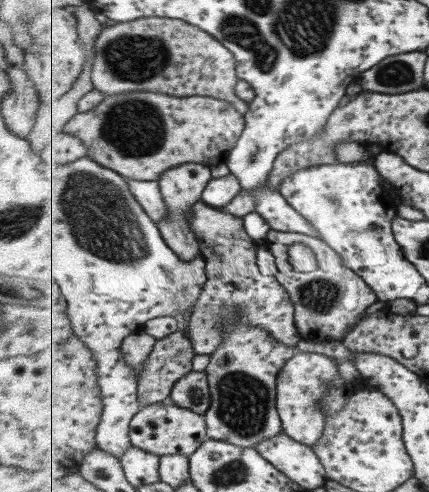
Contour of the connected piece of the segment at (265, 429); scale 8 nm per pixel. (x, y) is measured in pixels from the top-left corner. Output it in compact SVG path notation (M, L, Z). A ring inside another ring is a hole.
M220 312L220 321L224 326L224 343L211 354L209 366L205 372L208 374L212 404L205 413L208 434L211 439L226 440L245 448L255 448L265 439L275 438L283 432L284 425L276 406L278 400L278 376L288 360L291 360L297 349L287 346L284 342L273 338L262 326L240 324L238 312Z

